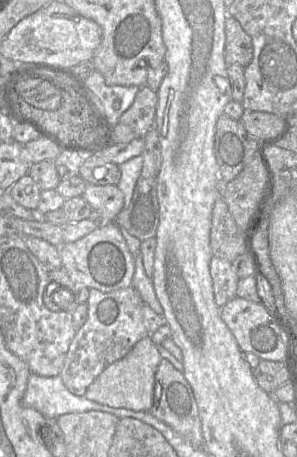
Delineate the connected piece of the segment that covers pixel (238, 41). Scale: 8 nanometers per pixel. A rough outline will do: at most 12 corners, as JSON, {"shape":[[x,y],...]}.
{"shape":[[232,16],[226,18],[227,66],[246,67],[253,58],[251,37]]}

